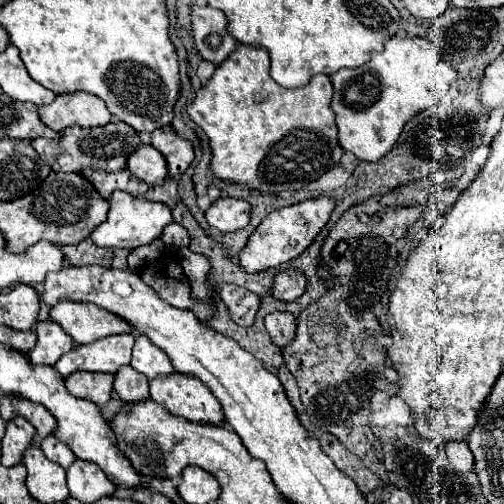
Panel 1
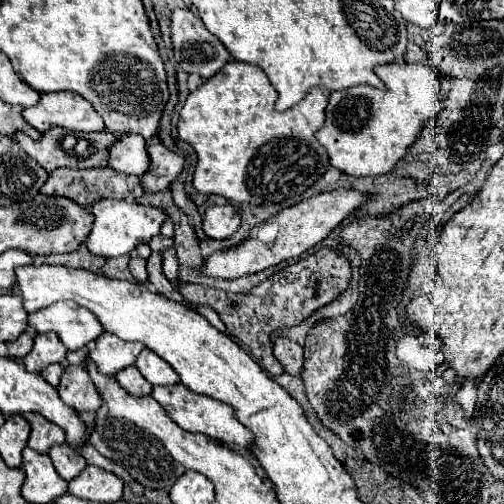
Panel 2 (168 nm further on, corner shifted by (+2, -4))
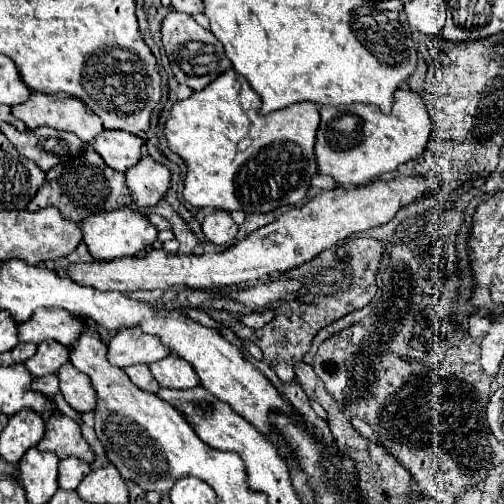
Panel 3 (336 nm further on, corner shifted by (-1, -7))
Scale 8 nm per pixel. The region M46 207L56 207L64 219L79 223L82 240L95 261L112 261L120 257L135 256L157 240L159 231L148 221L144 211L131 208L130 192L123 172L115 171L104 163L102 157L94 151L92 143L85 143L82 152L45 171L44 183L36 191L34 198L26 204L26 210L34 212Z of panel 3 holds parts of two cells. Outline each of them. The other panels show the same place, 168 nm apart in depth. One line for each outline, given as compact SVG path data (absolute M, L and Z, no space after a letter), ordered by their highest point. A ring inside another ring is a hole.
M85 143L82 152L45 171L44 183L36 191L34 198L26 204L26 210L34 212L46 207L56 207L64 219L79 223L88 215L127 206L131 206L131 198L123 172L109 167L94 151L93 144Z
M131 206L114 211L88 215L79 222L82 240L89 254L95 261L112 261L120 257L135 256L152 246L157 239L158 229L148 221L144 211L135 210Z

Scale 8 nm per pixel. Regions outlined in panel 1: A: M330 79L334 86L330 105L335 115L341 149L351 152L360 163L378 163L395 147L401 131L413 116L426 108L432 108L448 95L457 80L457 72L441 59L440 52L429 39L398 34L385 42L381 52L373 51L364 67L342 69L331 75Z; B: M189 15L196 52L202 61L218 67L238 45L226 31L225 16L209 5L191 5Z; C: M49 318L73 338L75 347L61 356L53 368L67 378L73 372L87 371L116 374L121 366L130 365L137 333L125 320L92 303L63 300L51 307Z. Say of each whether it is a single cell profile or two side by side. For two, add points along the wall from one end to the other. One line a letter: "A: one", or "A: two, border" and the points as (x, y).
A: one
B: one
C: two, border (134, 332), (113, 333), (86, 344), (75, 345)

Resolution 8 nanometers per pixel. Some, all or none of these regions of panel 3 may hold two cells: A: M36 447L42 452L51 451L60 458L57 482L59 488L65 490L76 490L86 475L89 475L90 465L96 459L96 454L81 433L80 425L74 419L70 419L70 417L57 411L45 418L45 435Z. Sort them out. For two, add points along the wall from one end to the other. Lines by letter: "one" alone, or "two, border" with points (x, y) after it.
A: two, border (60, 459), (73, 456), (84, 460), (89, 465)

